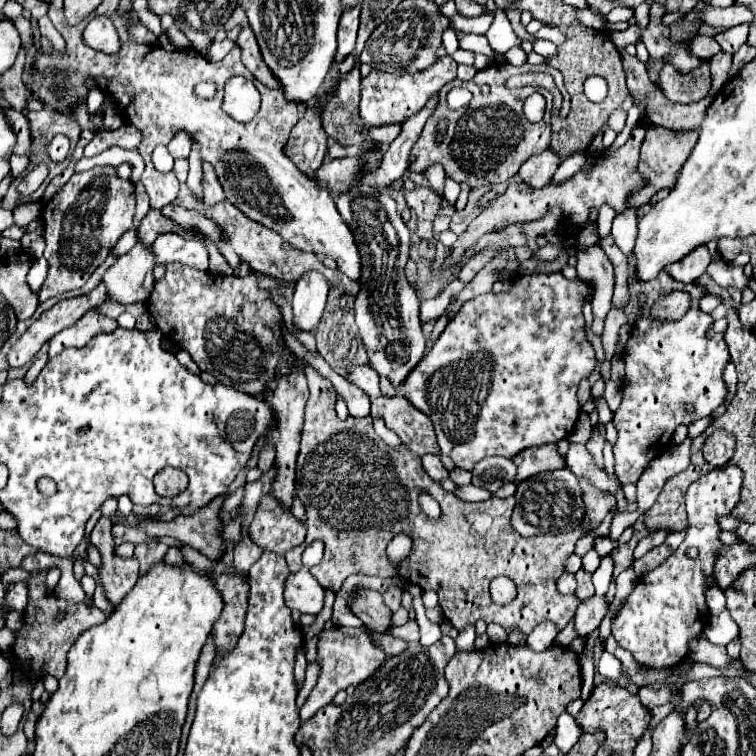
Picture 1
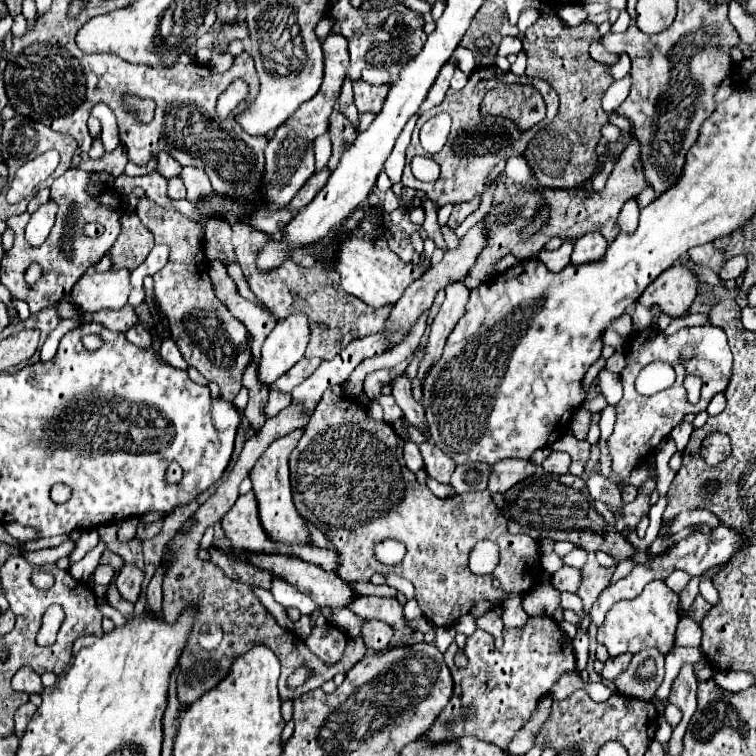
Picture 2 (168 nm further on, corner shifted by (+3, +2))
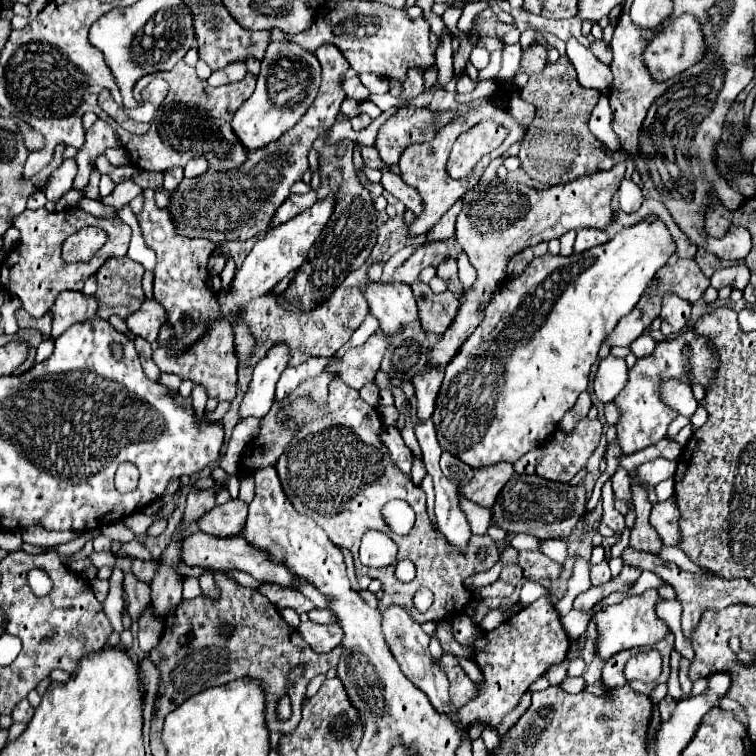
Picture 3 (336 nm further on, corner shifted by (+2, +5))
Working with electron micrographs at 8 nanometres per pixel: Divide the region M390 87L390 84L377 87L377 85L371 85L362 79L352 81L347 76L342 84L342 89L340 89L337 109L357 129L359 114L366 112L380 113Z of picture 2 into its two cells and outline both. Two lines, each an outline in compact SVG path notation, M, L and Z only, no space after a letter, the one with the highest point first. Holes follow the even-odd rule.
M347 76L340 89L340 95L338 96L337 109L340 110L349 120L349 122L357 129L359 123L359 112L354 103L354 90L352 89L352 79Z
M362 79L354 81L352 83L353 101L359 114L366 112L380 113L390 87L390 84L377 87L377 85L371 85Z

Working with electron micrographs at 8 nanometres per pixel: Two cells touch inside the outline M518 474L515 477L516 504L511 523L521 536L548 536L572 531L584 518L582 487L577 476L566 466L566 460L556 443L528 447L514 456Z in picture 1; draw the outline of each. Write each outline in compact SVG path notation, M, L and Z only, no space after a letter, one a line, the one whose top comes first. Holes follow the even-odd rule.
M556 443L528 447L514 456L514 463L518 471L516 483L533 475L563 469L566 466L565 457L558 451Z
M569 467L543 472L517 483L511 523L521 536L548 536L572 531L584 518L582 487Z

